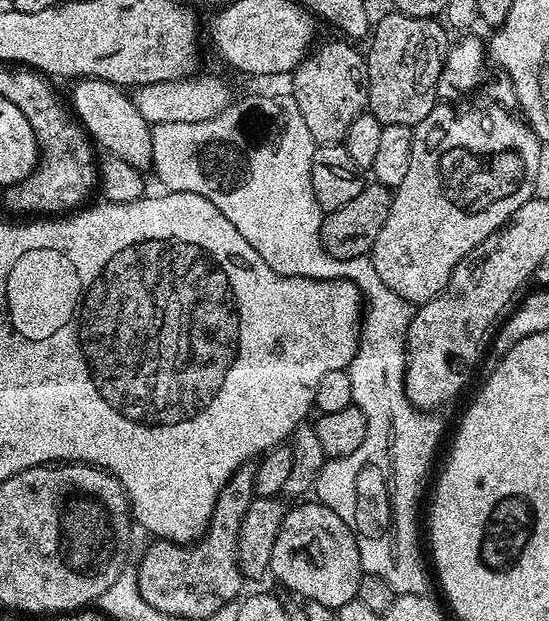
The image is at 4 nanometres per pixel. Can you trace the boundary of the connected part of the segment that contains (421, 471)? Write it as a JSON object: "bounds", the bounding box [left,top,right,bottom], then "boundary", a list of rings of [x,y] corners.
{"bounds":[151,96,443,595],"boundary":[[[286,96],[243,97],[240,101],[238,98],[232,100],[229,108],[221,111],[219,117],[214,117],[208,121],[201,121],[199,123],[161,123],[154,126],[151,130],[151,138],[153,139],[151,169],[153,173],[159,176],[159,181],[164,185],[162,187],[164,190],[172,193],[192,193],[193,195],[201,195],[205,199],[209,199],[209,203],[213,203],[213,207],[217,207],[221,211],[221,215],[225,215],[225,219],[229,219],[229,223],[233,223],[233,227],[237,227],[237,231],[241,231],[241,239],[245,239],[245,243],[249,243],[249,247],[253,247],[253,251],[257,251],[257,255],[261,255],[261,259],[265,259],[265,263],[269,263],[269,267],[273,271],[277,271],[277,275],[304,277],[305,279],[317,279],[318,281],[338,281],[342,277],[342,280],[352,281],[359,288],[359,293],[363,296],[365,302],[359,326],[359,350],[355,352],[355,357],[351,360],[351,364],[347,366],[346,370],[349,375],[349,383],[353,383],[353,404],[365,415],[365,423],[367,424],[365,443],[361,443],[361,447],[357,447],[357,451],[353,451],[353,455],[330,458],[321,467],[321,475],[317,475],[317,483],[313,493],[319,504],[329,507],[334,513],[341,515],[343,522],[353,531],[353,535],[359,544],[359,554],[361,555],[364,573],[381,575],[381,579],[385,579],[385,583],[389,583],[389,587],[393,587],[396,595],[404,593],[426,594],[428,592],[427,573],[429,577],[429,569],[428,566],[427,569],[423,566],[423,557],[419,554],[419,529],[415,526],[415,516],[419,513],[419,496],[423,493],[423,480],[426,479],[427,468],[430,467],[431,460],[435,457],[435,448],[439,445],[439,432],[442,431],[443,425],[435,418],[435,415],[424,415],[412,405],[407,397],[407,391],[403,383],[403,372],[407,366],[407,332],[409,331],[409,323],[413,316],[413,306],[411,302],[401,299],[401,295],[397,295],[397,291],[389,291],[389,287],[385,287],[385,282],[381,280],[381,275],[377,275],[377,267],[373,267],[373,263],[369,259],[362,262],[363,269],[355,269],[359,267],[347,267],[344,268],[347,269],[344,273],[338,273],[335,270],[337,268],[335,257],[329,255],[329,251],[325,251],[325,247],[321,243],[321,223],[325,216],[325,210],[317,203],[317,199],[313,195],[313,183],[311,182],[313,151],[315,150],[316,143],[313,135],[309,135],[309,127],[301,115],[301,107],[297,107],[294,96]]]}

